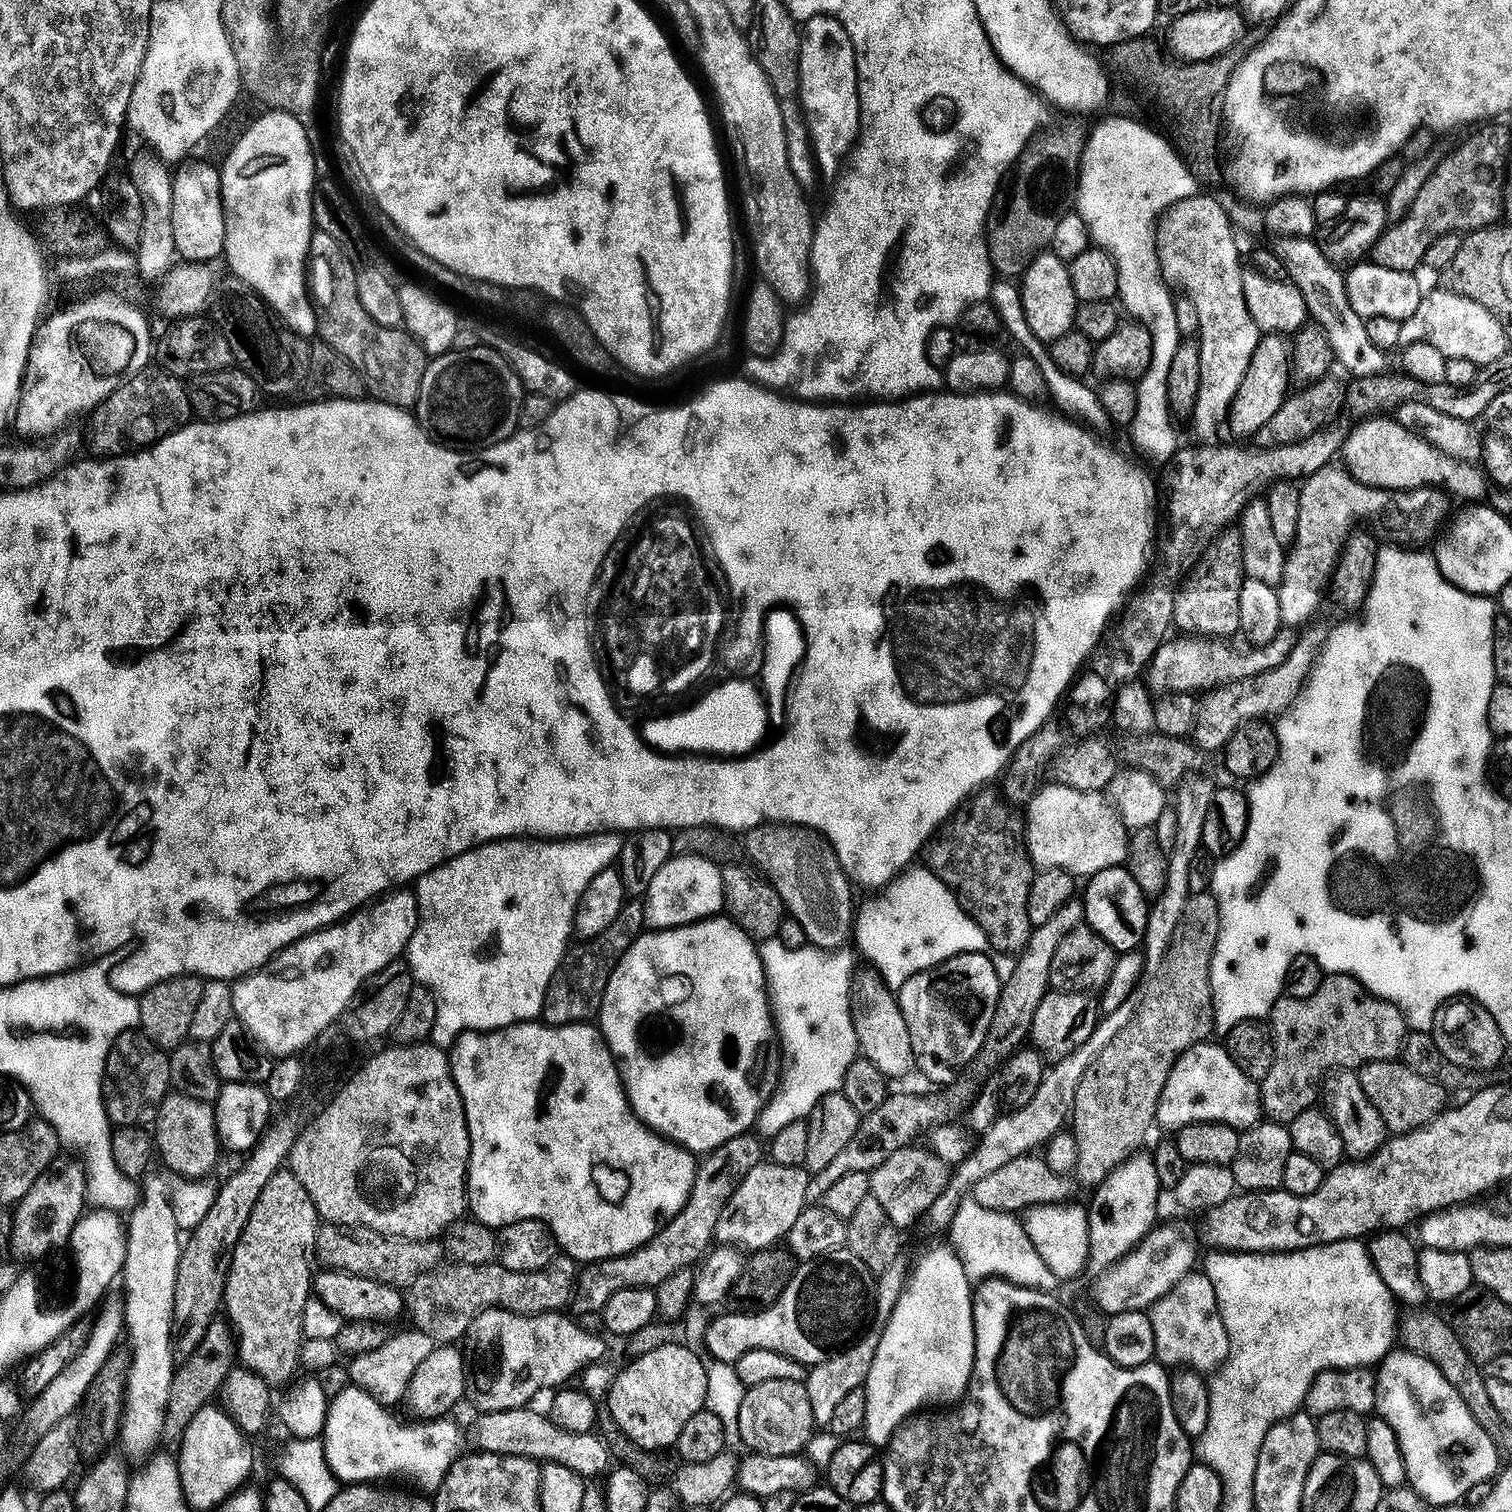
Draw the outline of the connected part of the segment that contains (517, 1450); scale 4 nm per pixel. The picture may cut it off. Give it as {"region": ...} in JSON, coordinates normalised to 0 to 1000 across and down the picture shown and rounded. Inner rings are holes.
{"region":[[[351,932],[336,933],[332,935],[323,935],[323,940],[317,940],[311,945],[319,961],[323,962],[346,963],[349,965],[358,967],[364,966],[370,970],[380,973],[383,976],[388,976],[392,968],[394,960],[400,959],[400,955],[391,947],[382,949],[372,946],[362,937],[353,935]]]}

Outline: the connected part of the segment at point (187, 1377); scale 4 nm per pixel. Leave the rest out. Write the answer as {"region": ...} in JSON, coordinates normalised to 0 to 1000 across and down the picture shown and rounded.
{"region":[[[144,872],[136,880],[136,885],[130,891],[129,894],[124,897],[122,903],[118,903],[116,908],[114,921],[112,925],[111,935],[109,939],[108,952],[109,953],[121,953],[122,947],[128,940],[128,938],[135,931],[138,931],[144,925],[146,918],[150,913],[154,905],[157,902],[157,895],[156,893],[156,885],[153,880],[153,876],[150,872]]]}

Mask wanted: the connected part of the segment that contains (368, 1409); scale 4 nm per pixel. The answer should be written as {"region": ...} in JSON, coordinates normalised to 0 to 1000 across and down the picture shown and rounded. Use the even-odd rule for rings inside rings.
{"region":[[[229,917],[226,919],[223,923],[220,923],[218,926],[218,931],[217,932],[217,939],[215,940],[214,949],[213,953],[214,955],[215,966],[218,968],[218,972],[220,976],[225,980],[226,982],[232,983],[234,981],[245,981],[248,982],[249,980],[257,980],[254,979],[271,979],[275,985],[280,988],[288,988],[290,987],[291,983],[294,981],[294,978],[296,977],[297,972],[299,972],[300,968],[302,968],[303,964],[305,962],[306,958],[304,958],[304,949],[306,949],[306,945],[304,942],[300,940],[298,938],[293,938],[289,939],[284,939],[282,940],[273,940],[274,942],[267,942],[265,939],[261,939],[259,937],[257,932],[251,927],[249,926],[243,921],[240,921],[239,918],[235,917]]]}

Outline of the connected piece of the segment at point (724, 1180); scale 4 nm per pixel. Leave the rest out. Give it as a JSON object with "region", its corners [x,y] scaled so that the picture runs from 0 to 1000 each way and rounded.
{"region":[[[493,750],[480,755],[468,765],[468,767],[462,771],[460,774],[460,781],[458,789],[452,800],[447,802],[446,806],[440,810],[429,823],[425,823],[416,831],[408,831],[407,833],[401,833],[396,837],[394,843],[403,850],[406,854],[416,852],[427,852],[436,853],[438,848],[452,839],[462,837],[474,819],[474,812],[483,795],[483,792],[488,787],[489,782],[506,767],[507,757],[500,752],[500,750]]]}

